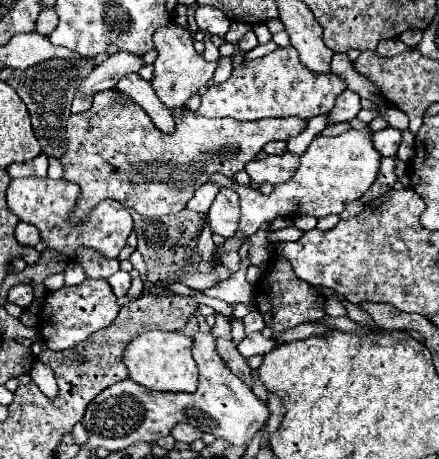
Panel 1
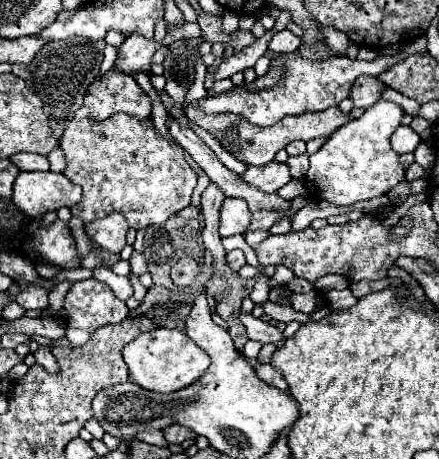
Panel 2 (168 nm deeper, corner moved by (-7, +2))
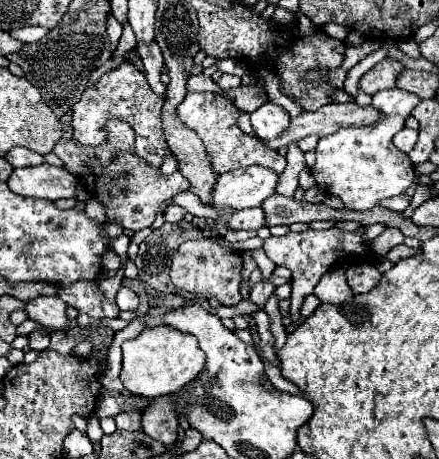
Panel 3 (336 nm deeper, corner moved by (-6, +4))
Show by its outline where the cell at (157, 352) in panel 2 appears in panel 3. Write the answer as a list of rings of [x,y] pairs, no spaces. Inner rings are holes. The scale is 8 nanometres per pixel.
[[[146,327],[138,337],[122,343],[122,353],[124,361],[120,381],[124,389],[132,395],[146,399],[156,399],[180,391],[204,369],[206,363],[206,357],[198,347],[198,341],[190,333],[182,333],[172,327]]]

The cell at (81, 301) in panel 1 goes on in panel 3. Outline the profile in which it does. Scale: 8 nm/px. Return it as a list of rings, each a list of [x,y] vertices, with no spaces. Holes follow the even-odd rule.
[[[78,281],[74,285],[62,287],[58,291],[58,297],[62,297],[68,305],[72,305],[80,311],[80,315],[78,315],[80,327],[88,327],[96,319],[118,317],[118,311],[120,311],[114,301],[108,301],[102,295],[96,281]]]

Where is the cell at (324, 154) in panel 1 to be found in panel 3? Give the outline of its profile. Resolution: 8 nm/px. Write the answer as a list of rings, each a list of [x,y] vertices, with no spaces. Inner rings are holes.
[[[386,89],[372,95],[372,105],[384,115],[372,127],[346,127],[330,137],[322,137],[316,147],[316,165],[312,175],[316,185],[327,195],[340,197],[346,209],[366,211],[376,207],[382,199],[402,195],[416,179],[412,161],[406,153],[394,147],[392,137],[404,129],[406,117],[422,99],[404,89]]]

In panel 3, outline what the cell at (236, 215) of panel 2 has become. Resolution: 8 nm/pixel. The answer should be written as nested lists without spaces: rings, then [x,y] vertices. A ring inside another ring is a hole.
[[[262,207],[242,209],[242,211],[236,211],[232,215],[228,225],[230,225],[230,229],[254,229],[256,231],[256,229],[266,225],[266,217],[264,217]]]

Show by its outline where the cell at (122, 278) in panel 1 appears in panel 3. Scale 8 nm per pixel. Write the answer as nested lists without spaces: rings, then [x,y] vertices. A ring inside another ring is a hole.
[[[122,287],[122,289],[118,291],[118,295],[116,295],[116,303],[118,303],[118,307],[120,307],[122,311],[136,311],[138,305],[140,305],[140,299],[138,299],[138,295],[136,295],[132,289]]]

